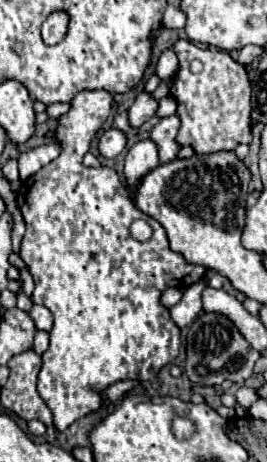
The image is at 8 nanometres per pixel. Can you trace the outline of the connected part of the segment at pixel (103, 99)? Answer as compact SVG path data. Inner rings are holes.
M106 91L78 93L70 101L70 111L58 117L58 127L48 133L58 141L60 155L32 175L32 179L26 179L16 193L16 203L26 223L20 257L26 261L36 283L32 301L40 297L42 305L54 315L50 347L42 355L44 363L38 375L38 393L50 407L58 431L64 431L76 419L96 411L104 401L102 391L108 385L124 379L156 377L160 367L178 357L180 329L168 317L168 309L160 305L160 295L172 285L192 285L206 273L204 267L186 263L182 255L170 251L162 225L136 209L114 169L92 169L82 163L92 139L106 123L112 103L114 99ZM136 219L144 219L152 227L152 237L148 241L138 241L130 235L130 225Z

